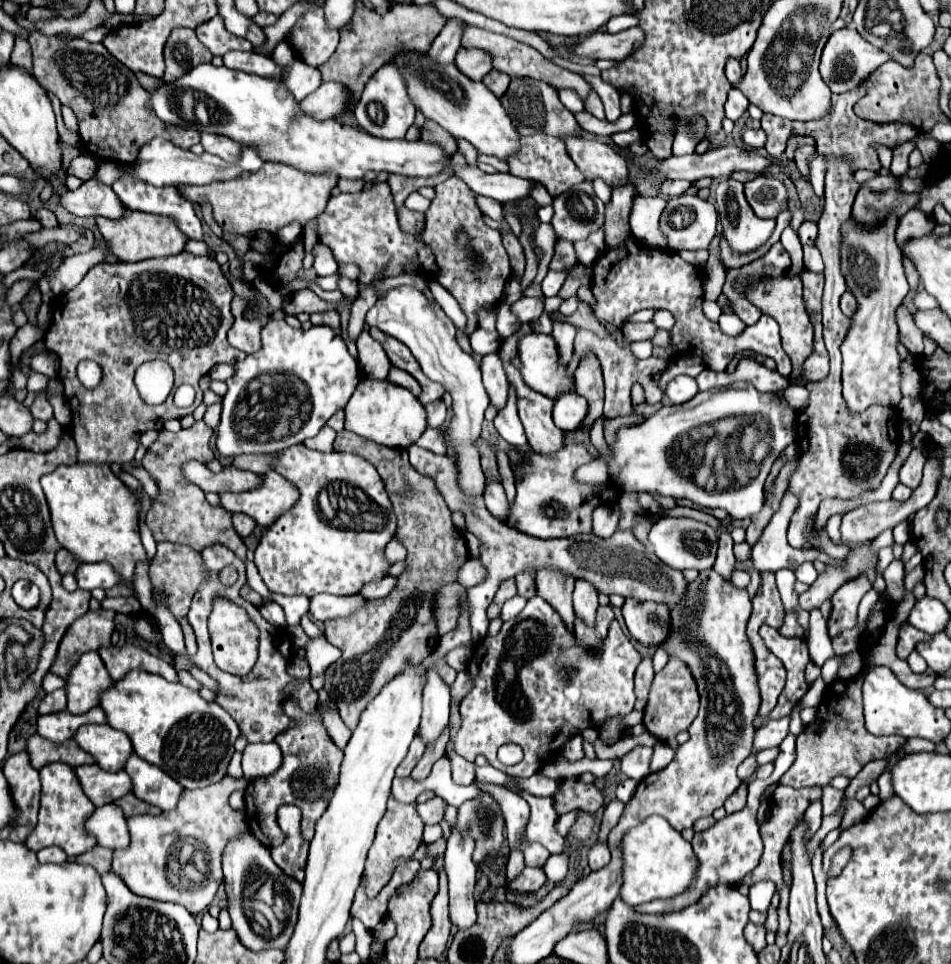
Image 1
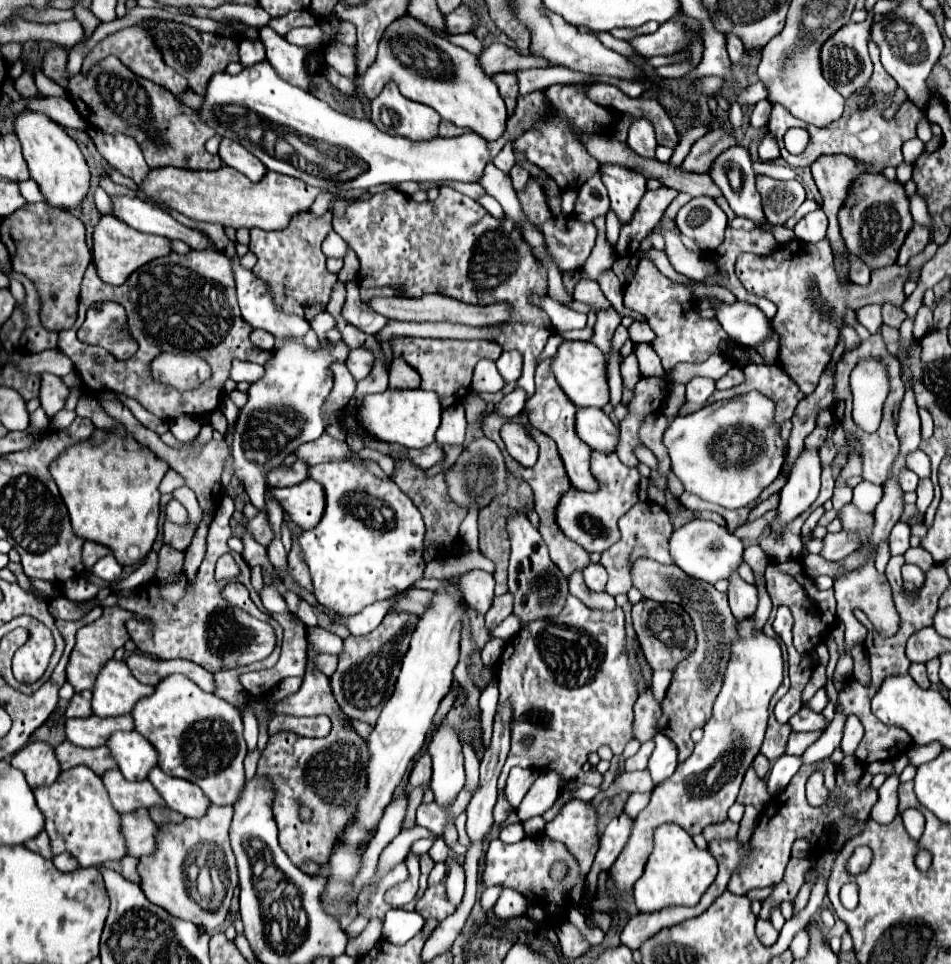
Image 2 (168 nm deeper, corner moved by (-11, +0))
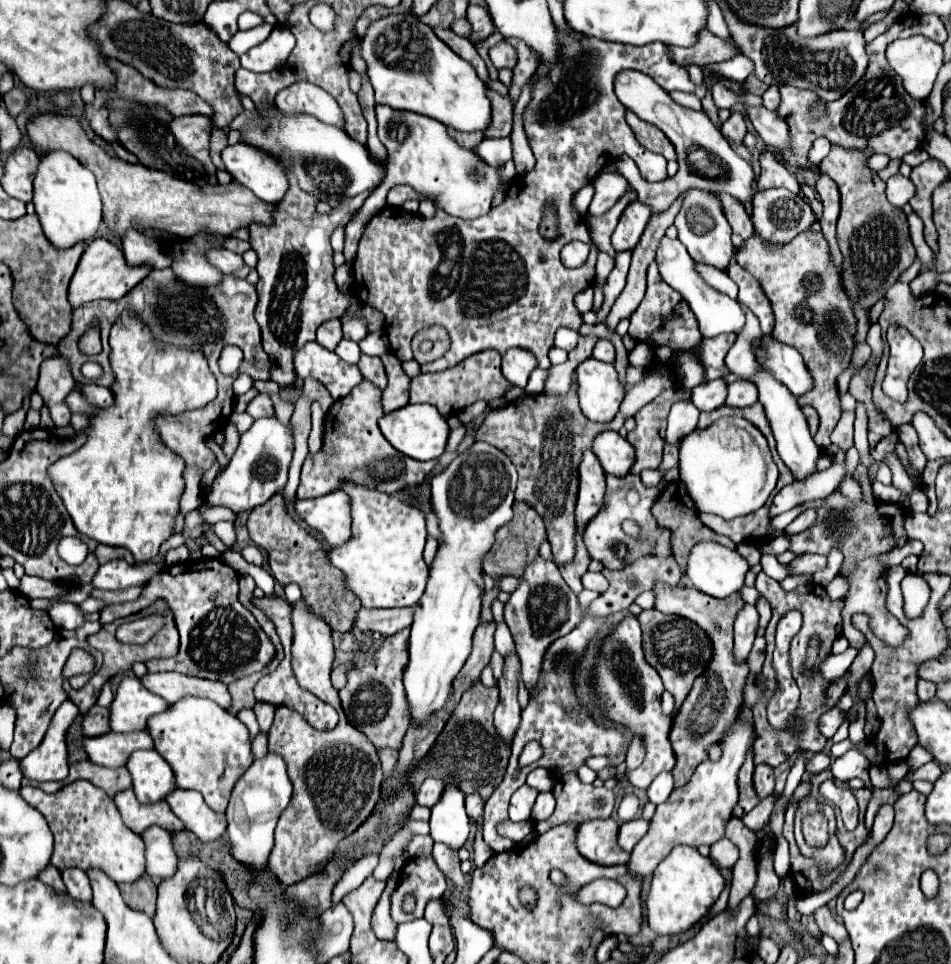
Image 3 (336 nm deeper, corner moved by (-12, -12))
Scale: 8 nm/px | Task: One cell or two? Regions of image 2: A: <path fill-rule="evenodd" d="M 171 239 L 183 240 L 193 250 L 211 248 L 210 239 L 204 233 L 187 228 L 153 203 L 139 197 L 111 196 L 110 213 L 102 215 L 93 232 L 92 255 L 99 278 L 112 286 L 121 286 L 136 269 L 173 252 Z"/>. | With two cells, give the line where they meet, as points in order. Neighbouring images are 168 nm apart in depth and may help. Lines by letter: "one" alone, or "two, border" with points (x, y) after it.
A: two, border (110, 214), (137, 230), (171, 238)

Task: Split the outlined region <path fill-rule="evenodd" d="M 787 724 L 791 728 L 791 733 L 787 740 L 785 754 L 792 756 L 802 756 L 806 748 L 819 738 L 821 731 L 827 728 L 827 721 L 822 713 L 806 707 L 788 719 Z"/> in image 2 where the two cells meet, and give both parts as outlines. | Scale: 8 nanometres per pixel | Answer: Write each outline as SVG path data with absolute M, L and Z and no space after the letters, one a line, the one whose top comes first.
M806 707L799 710L795 716L788 719L791 732L804 733L810 731L824 731L827 728L827 721L825 721L822 713L817 713Z
M810 731L804 733L791 732L787 740L785 754L802 756L806 748L811 746L820 735L821 731Z

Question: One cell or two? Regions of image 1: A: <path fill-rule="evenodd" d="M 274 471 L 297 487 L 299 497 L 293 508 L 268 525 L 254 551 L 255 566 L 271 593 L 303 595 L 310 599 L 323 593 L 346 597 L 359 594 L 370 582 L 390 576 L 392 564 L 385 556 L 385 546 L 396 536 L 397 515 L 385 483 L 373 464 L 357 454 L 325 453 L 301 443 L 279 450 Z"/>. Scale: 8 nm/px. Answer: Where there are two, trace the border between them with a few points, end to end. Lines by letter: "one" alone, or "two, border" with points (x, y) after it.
A: one

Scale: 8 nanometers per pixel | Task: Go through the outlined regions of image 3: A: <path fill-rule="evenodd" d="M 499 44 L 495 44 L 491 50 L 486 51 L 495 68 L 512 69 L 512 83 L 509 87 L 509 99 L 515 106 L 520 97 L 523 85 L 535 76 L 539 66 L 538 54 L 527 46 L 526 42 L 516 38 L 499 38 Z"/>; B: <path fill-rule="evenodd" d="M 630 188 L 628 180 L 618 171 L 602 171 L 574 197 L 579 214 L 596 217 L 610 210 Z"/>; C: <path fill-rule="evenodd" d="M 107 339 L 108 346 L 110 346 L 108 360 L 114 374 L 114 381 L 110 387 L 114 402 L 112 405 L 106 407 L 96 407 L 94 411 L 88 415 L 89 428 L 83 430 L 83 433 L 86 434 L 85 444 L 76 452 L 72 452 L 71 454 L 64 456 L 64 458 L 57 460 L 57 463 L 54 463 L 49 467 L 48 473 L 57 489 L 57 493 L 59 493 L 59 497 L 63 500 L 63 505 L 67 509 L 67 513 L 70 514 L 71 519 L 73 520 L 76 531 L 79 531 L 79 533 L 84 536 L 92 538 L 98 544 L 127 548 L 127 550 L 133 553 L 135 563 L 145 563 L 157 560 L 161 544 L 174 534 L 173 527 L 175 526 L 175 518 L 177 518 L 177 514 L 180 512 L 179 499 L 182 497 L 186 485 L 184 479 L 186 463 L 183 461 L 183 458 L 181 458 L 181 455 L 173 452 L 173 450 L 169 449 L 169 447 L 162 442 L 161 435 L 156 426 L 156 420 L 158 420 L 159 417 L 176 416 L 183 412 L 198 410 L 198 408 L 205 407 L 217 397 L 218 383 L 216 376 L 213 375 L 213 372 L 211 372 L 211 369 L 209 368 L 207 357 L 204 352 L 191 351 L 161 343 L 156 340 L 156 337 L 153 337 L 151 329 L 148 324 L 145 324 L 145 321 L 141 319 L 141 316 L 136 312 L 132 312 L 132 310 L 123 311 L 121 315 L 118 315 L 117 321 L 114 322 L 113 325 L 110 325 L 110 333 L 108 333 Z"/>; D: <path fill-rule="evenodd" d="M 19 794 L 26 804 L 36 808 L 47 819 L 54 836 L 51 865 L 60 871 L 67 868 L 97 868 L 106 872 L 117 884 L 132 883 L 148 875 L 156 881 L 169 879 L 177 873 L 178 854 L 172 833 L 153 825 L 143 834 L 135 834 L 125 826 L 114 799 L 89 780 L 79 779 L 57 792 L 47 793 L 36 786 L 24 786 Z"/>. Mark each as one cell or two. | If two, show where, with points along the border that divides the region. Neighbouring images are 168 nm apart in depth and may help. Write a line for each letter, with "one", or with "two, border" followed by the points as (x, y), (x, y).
A: two, border (506, 39), (516, 52), (516, 61), (512, 68)
B: two, border (593, 182), (593, 195), (587, 209), (588, 215)
C: one
D: two, border (140, 834), (145, 848), (146, 874)

